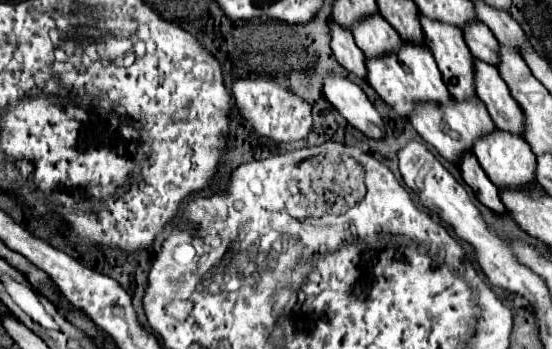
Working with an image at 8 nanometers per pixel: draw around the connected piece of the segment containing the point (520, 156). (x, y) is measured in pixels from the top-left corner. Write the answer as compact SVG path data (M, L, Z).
M494 128L474 142L472 152L478 158L482 170L486 170L486 176L496 186L502 186L502 184L530 184L530 180L534 180L534 154L530 150L530 146L526 144L526 140L518 134L514 134L514 132Z

